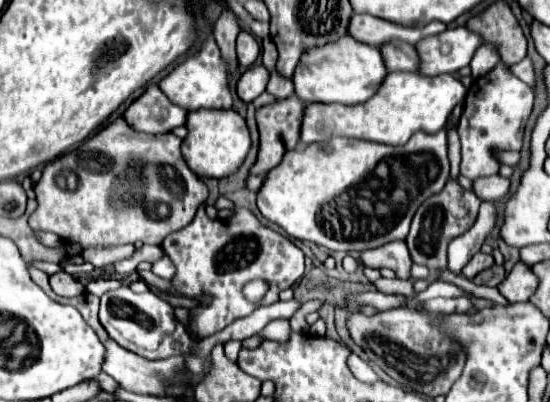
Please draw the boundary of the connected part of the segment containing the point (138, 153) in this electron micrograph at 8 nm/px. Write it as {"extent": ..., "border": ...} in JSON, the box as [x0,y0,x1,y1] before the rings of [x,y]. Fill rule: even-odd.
{"extent":[30,118,208,248],"border":[[[122,118],[106,124],[76,150],[44,166],[42,178],[34,188],[38,208],[30,216],[30,228],[38,232],[54,232],[64,242],[80,244],[82,248],[110,248],[136,242],[162,244],[168,234],[188,226],[198,206],[208,198],[206,184],[186,166],[180,154],[180,144],[182,140],[170,132],[156,136],[136,132]],[[130,162],[142,168],[126,168]],[[128,172],[142,174],[146,184],[144,204],[166,204],[170,208],[166,218],[138,216],[138,206],[142,204],[132,204],[122,210],[110,202],[116,180]],[[68,174],[76,176],[76,188],[66,184]]]}

